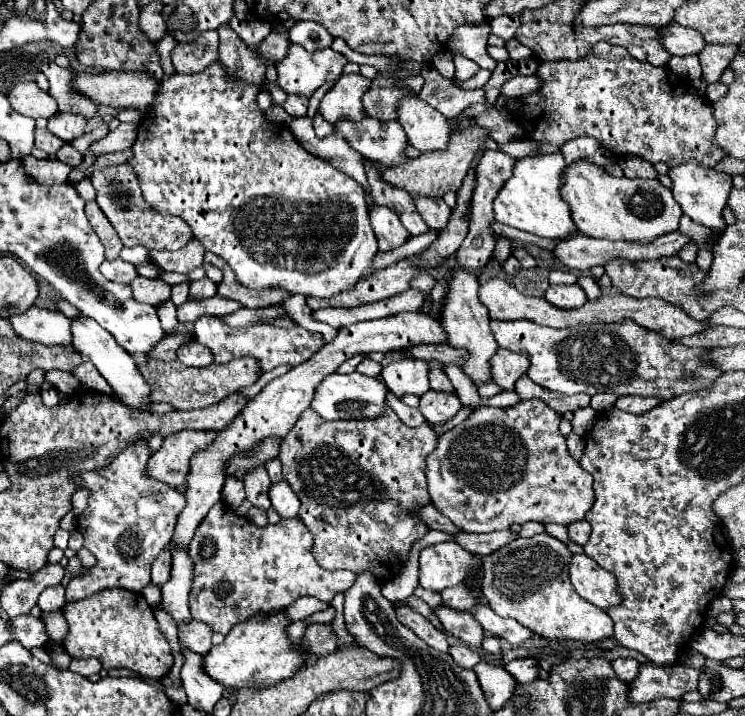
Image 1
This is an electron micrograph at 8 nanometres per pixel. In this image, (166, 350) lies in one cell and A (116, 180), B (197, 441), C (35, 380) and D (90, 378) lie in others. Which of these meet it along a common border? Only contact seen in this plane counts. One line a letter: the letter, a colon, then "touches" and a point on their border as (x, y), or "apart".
A: apart
B: apart
C: apart
D: apart

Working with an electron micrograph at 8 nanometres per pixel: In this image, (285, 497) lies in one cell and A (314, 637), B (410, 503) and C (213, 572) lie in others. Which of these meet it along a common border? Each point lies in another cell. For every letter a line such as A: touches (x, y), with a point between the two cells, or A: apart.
A: apart
B: touches (295, 494)
C: touches (288, 517)

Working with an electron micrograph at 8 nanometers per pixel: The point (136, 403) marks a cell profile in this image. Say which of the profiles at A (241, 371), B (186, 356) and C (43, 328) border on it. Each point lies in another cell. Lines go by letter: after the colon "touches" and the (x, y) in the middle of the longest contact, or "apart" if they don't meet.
A: touches (145, 381)
B: apart
C: touches (70, 333)

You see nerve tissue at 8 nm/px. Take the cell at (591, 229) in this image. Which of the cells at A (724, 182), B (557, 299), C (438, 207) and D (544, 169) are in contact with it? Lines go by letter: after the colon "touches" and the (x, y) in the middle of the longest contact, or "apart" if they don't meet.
A: touches (677, 201)
B: apart
C: apart
D: touches (564, 200)

